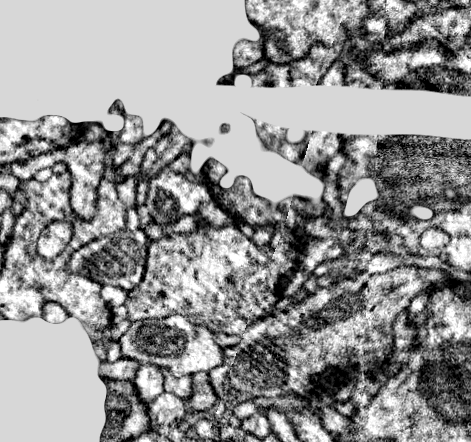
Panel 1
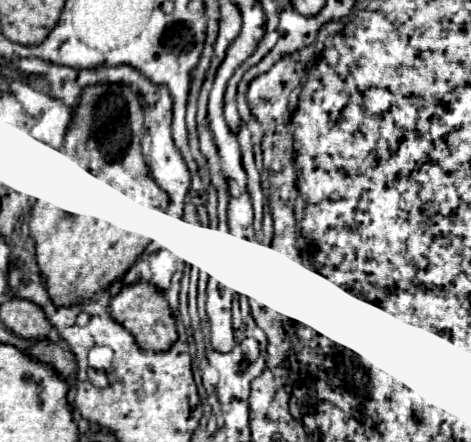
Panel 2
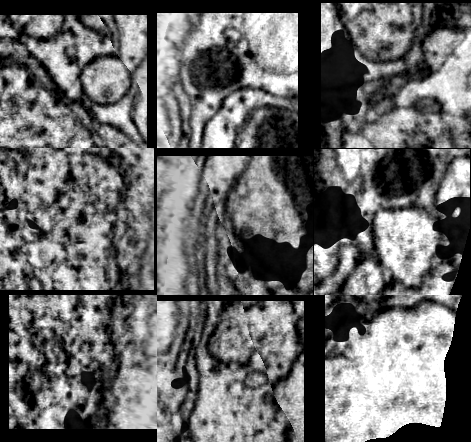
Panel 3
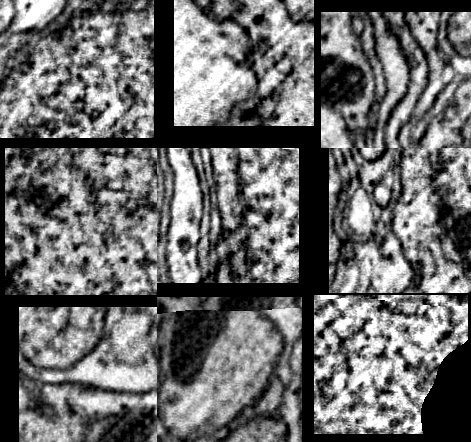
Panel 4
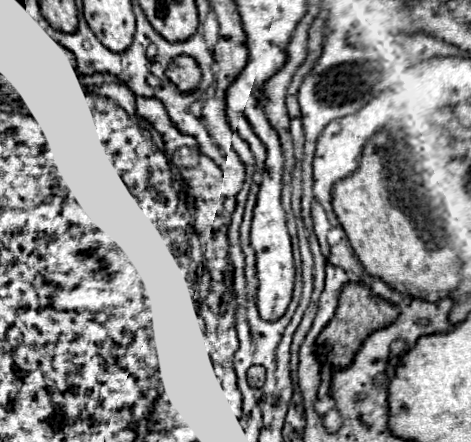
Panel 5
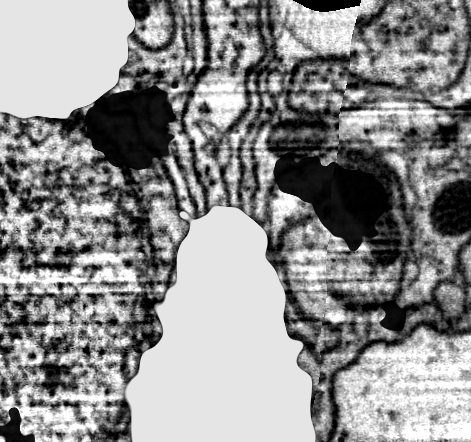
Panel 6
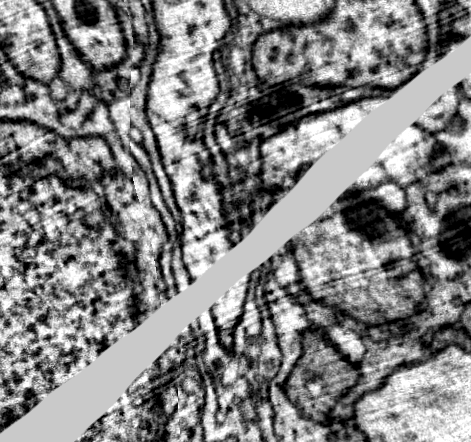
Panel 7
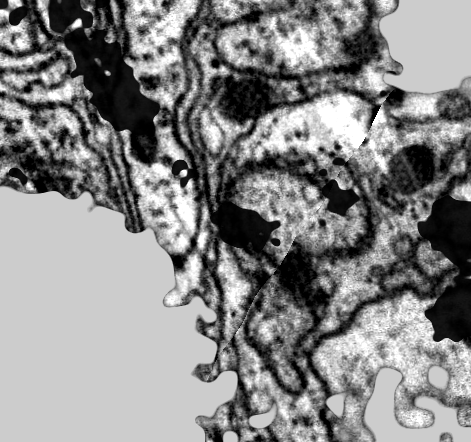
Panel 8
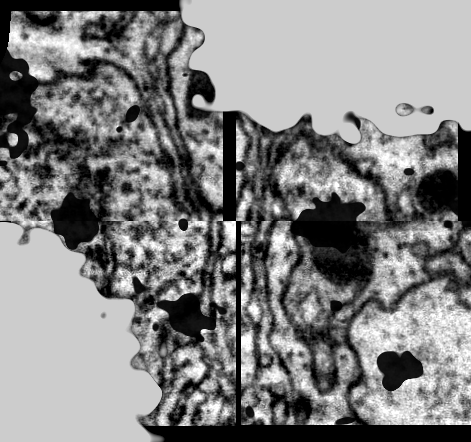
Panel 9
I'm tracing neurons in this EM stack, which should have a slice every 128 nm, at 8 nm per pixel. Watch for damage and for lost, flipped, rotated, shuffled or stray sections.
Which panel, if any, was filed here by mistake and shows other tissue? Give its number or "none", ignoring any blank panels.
1

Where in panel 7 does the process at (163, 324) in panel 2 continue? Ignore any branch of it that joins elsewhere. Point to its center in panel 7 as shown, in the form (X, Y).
(320, 359)

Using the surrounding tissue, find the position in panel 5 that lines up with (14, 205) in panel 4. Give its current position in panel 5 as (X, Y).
(89, 436)

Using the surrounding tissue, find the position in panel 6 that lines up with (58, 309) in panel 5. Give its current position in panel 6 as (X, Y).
(61, 286)

